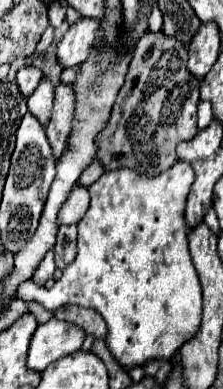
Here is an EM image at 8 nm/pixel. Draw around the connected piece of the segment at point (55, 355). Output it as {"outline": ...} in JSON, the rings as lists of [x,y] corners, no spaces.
{"outline":[[[51,318],[49,322],[37,326],[29,342],[27,368],[35,372],[43,372],[51,362],[59,360],[61,356],[77,352],[83,340],[85,340],[83,330],[63,320]]]}

